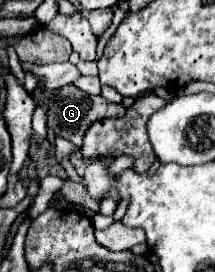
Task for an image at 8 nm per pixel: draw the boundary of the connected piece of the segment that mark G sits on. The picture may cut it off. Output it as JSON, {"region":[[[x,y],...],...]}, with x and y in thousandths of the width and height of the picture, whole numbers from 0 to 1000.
{"region":[[[307,313],[233,379],[233,408],[223,408],[223,467],[242,467],[260,482],[260,496],[307,504],[316,518],[335,518],[335,533],[372,540],[400,474],[465,438],[493,430],[567,430],[586,415],[577,386],[540,386],[540,379],[502,379],[474,349],[409,349],[409,342],[372,342],[372,327],[353,327],[344,313]]]}

